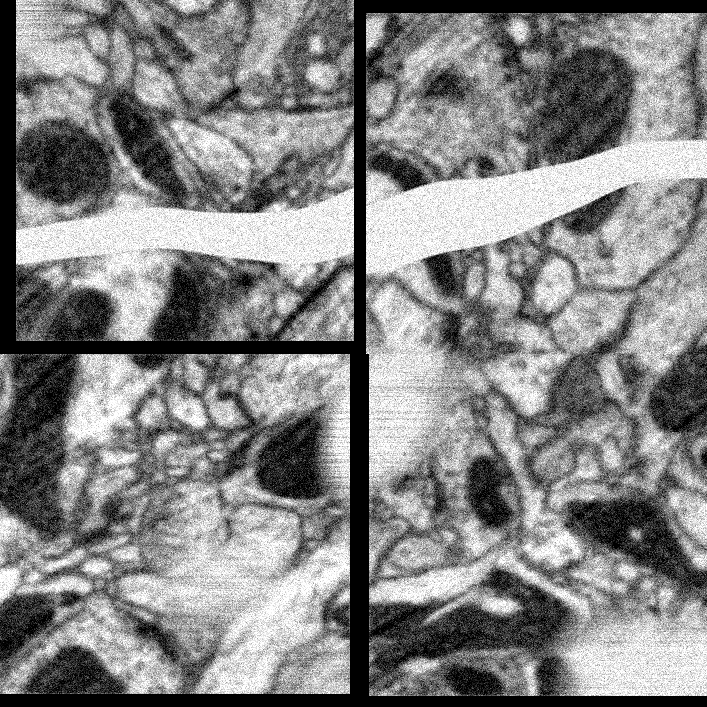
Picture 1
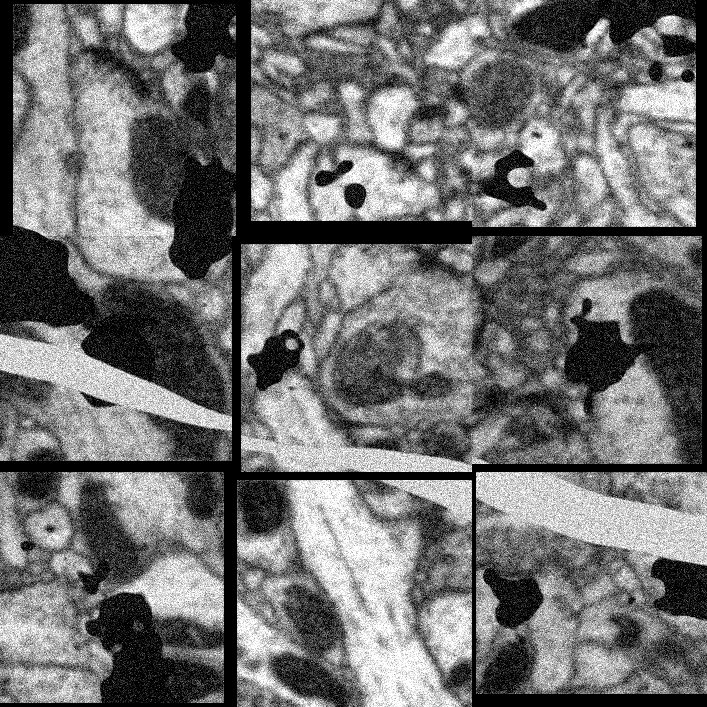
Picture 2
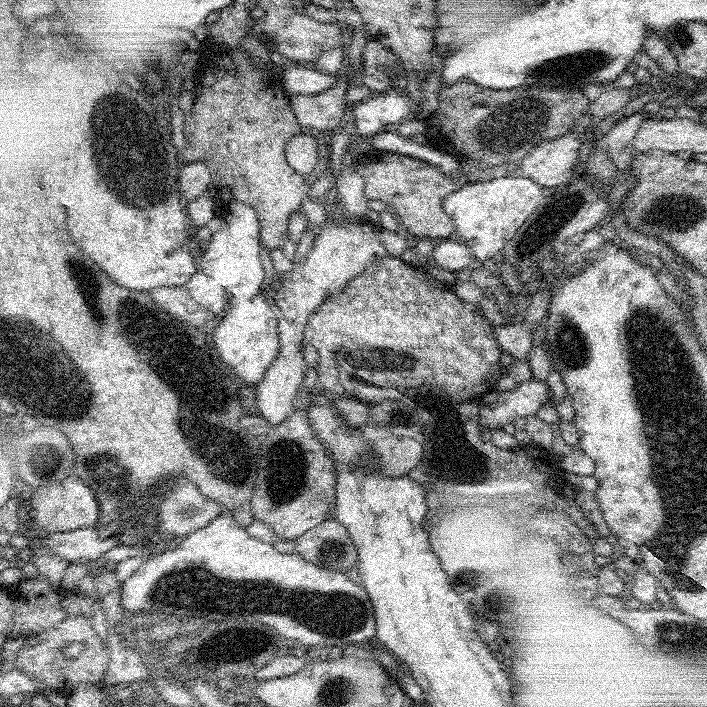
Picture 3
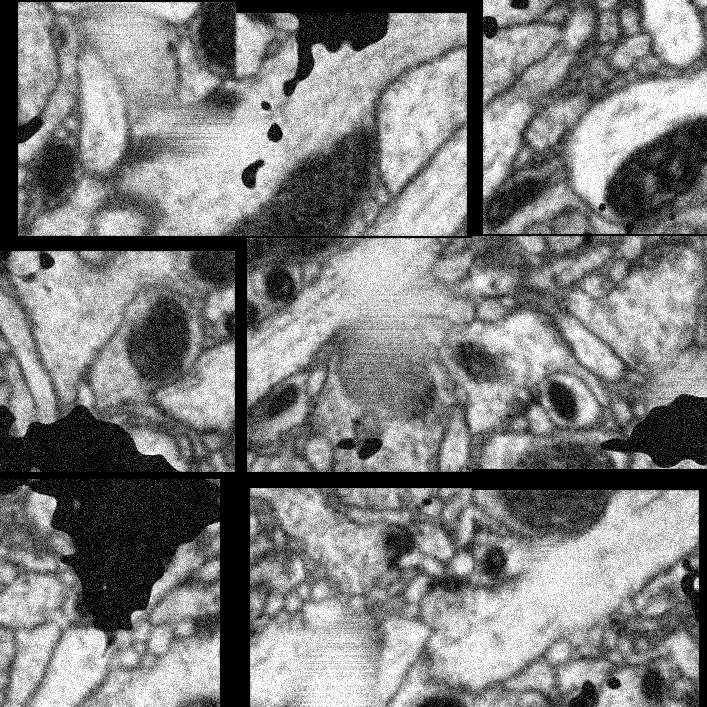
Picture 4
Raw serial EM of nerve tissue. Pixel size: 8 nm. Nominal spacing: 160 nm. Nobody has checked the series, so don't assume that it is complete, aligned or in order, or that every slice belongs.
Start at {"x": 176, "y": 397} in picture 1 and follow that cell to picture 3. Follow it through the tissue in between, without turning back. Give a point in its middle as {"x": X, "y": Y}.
{"x": 527, "y": 399}

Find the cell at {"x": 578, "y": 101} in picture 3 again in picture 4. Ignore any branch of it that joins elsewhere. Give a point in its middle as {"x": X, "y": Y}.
{"x": 551, "y": 497}

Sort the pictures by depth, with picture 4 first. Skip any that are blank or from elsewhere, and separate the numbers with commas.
4, 2, 3, 1

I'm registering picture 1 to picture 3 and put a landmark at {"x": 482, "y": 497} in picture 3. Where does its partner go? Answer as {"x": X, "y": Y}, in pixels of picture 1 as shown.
{"x": 265, "y": 503}

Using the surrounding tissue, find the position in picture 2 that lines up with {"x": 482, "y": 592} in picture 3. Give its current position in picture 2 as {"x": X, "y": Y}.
{"x": 488, "y": 656}

